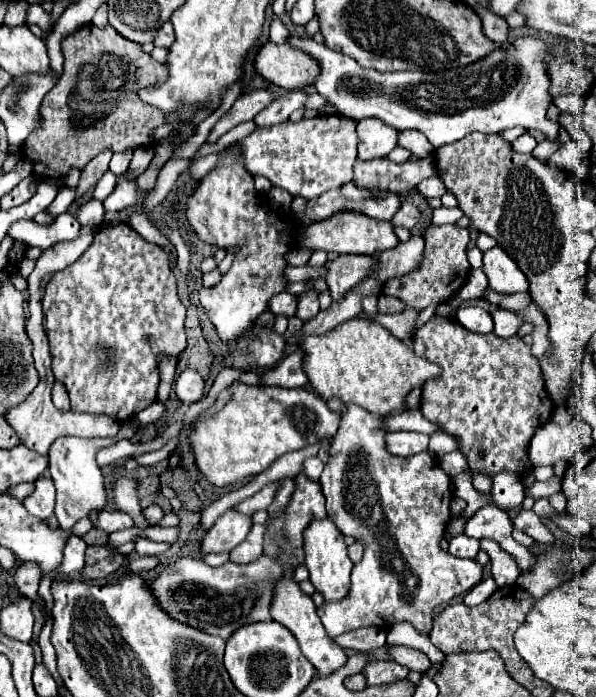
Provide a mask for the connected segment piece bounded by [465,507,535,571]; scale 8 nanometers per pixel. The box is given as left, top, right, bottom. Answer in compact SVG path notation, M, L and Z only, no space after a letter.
M483 507L465 523L465 535L475 537L475 539L487 537L487 539L497 541L507 553L515 555L519 569L527 571L535 563L535 557L529 553L527 547L519 545L511 537L511 531L513 531L513 523L509 515L497 507Z

